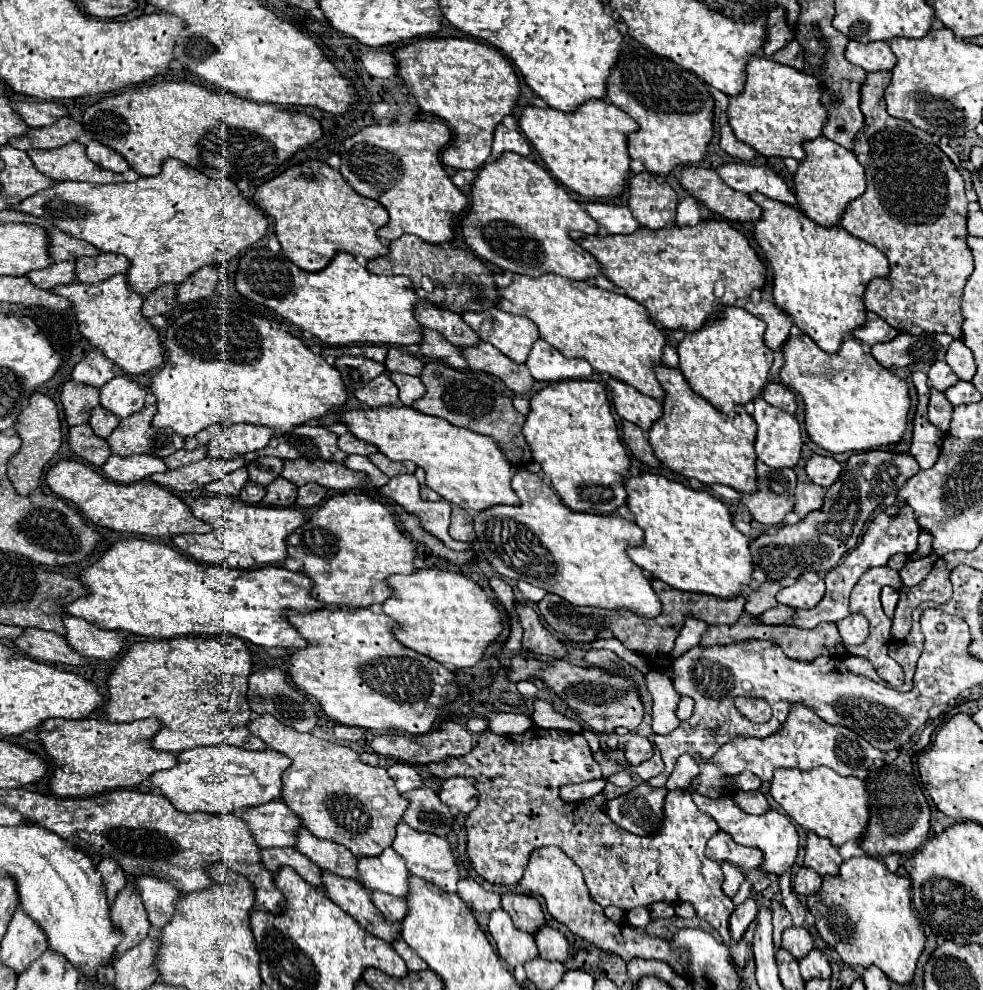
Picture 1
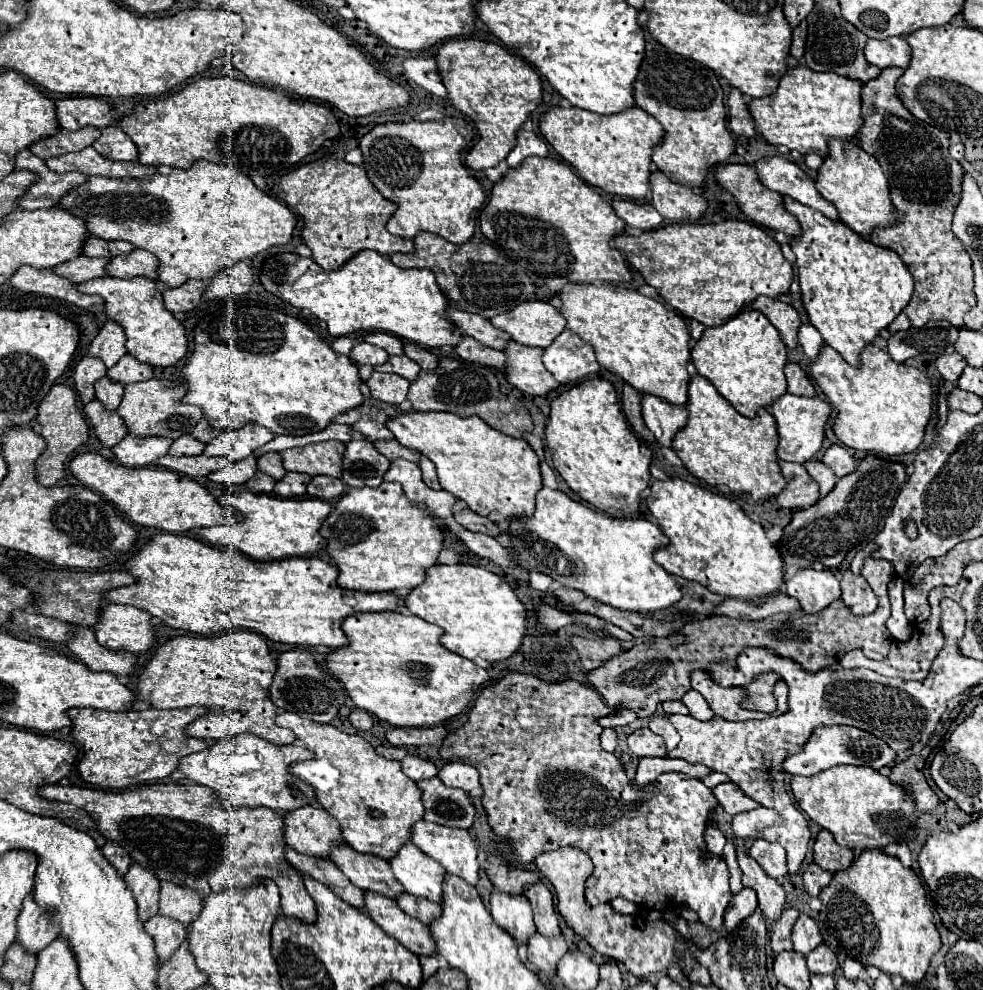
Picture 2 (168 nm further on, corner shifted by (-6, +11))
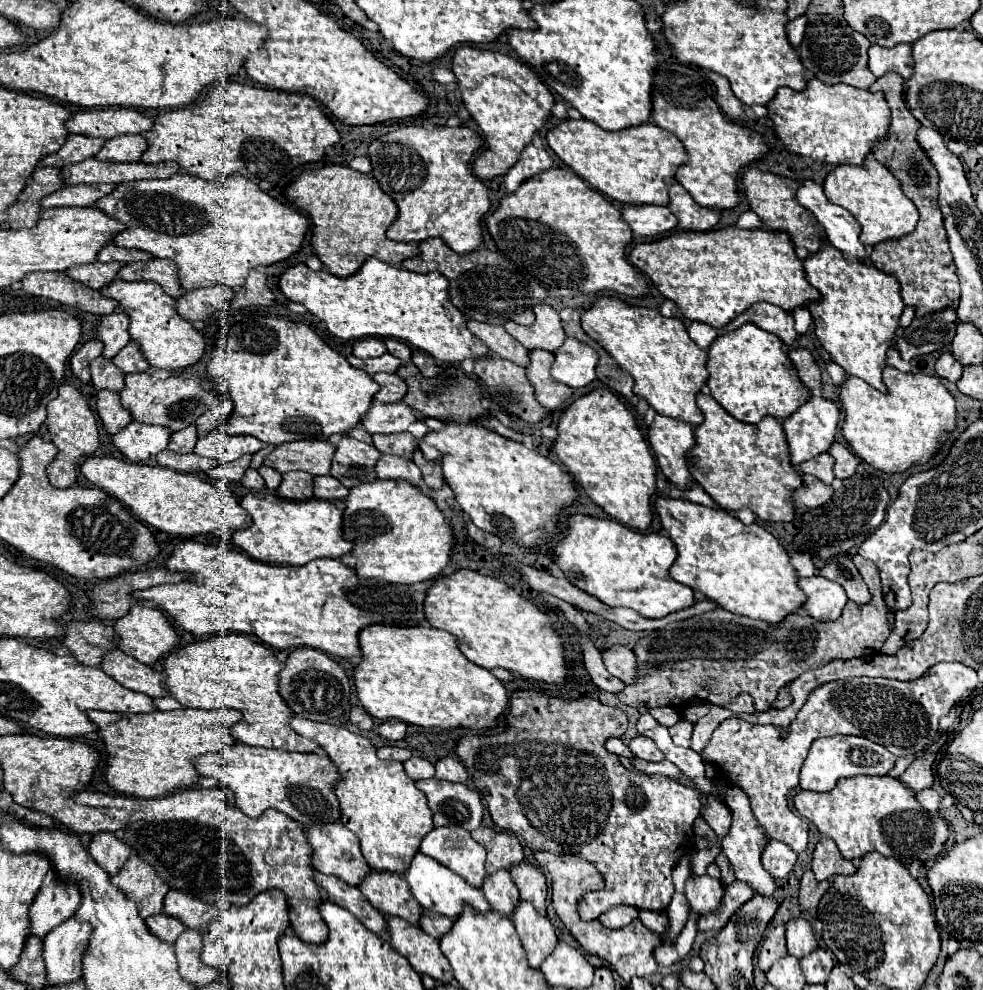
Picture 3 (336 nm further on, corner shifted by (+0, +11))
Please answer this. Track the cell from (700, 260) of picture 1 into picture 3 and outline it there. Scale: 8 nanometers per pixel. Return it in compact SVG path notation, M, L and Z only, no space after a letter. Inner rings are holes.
M724 227L718 231L678 231L670 237L640 243L630 253L630 263L646 273L656 289L672 299L682 315L692 321L722 329L750 305L766 301L792 313L820 299L808 283L802 261L788 233L768 229Z

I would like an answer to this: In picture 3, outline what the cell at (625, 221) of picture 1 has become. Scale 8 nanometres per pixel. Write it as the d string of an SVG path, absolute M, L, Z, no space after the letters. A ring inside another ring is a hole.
M658 205L624 207L622 217L638 237L658 237L668 231L674 231L678 225L674 213L668 207L658 207Z

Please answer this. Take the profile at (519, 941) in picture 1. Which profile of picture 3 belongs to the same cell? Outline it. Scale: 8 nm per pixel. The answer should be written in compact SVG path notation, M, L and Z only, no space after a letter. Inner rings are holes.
M500 869L492 875L486 875L486 879L482 883L482 891L488 897L492 909L498 913L510 915L520 901L518 889L516 889L516 885L510 879L510 873L506 869Z

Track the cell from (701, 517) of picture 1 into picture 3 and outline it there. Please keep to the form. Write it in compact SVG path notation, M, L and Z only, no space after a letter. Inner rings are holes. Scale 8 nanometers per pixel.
M658 497L656 511L664 531L678 547L678 559L670 567L674 581L702 591L730 613L772 625L802 609L806 595L798 587L798 573L790 563L790 555L760 525L744 525L724 509L708 509L686 499Z

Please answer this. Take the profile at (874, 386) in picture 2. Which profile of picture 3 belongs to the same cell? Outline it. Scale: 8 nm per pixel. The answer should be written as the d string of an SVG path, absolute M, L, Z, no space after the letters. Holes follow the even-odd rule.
M894 367L884 369L884 383L888 387L888 395L880 393L878 389L870 387L866 381L856 379L852 375L846 377L844 385L840 387L840 403L846 411L846 423L842 427L846 441L850 443L852 451L870 463L872 467L884 473L904 473L912 465L928 465L930 459L942 449L948 441L950 433L958 427L956 423L956 403L950 391L940 383L938 377L932 375L910 375L902 373Z

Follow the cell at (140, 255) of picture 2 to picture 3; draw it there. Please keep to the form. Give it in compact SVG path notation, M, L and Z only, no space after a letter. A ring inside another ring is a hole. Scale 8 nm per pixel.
M152 259L146 263L130 263L122 267L120 279L124 281L154 281L172 297L182 297L186 291L178 281L178 267L170 259Z

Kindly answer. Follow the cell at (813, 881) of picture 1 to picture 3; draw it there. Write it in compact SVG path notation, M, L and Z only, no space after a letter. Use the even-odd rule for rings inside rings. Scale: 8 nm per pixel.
M806 871L800 879L800 905L808 911L816 909L822 895L828 891L830 887L830 881L816 881L814 879L814 873L812 871Z

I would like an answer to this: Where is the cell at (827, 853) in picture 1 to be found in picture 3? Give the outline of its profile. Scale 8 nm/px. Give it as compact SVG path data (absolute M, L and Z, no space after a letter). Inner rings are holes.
M822 839L814 849L812 871L818 881L824 881L824 879L832 879L834 875L852 875L856 873L856 867L852 861L846 861L840 855L832 839Z

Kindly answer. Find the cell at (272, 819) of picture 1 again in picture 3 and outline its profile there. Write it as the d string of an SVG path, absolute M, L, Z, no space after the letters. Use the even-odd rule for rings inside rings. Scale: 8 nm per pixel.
M342 823L312 825L312 827L308 829L308 841L312 843L312 849L314 849L312 863L314 863L314 867L316 867L320 873L340 877L342 881L346 881L346 883L352 885L352 887L358 887L360 881L364 881L364 879L372 873L370 865L366 863L366 859L364 859L364 855L362 855L362 851L360 851L360 841L358 841L358 837L356 837L348 827L344 827Z

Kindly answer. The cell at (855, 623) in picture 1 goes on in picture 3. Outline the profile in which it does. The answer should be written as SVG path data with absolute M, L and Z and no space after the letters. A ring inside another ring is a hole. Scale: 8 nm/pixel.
M846 555L832 557L820 569L820 575L834 581L834 583L840 583L844 587L848 599L852 599L856 603L868 603L870 601L868 587L866 587L862 575L858 573L858 569L856 569L856 565L852 563L850 557L846 557Z

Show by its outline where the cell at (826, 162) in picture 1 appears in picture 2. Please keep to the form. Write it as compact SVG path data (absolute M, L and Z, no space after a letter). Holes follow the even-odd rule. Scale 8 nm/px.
M830 139L828 141L828 157L818 169L816 175L816 189L818 193L830 201L840 219L854 231L858 231L862 237L866 237L874 227L884 227L894 223L892 217L892 203L888 197L888 179L882 173L878 161L868 155L862 147L858 147L854 141L842 141L842 139Z

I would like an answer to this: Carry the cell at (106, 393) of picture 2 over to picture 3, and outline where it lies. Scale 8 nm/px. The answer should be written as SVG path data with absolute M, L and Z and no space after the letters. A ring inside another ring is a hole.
M100 355L96 361L90 365L92 373L92 383L94 387L100 389L110 389L110 391L122 391L124 389L124 373L112 363L112 359Z

